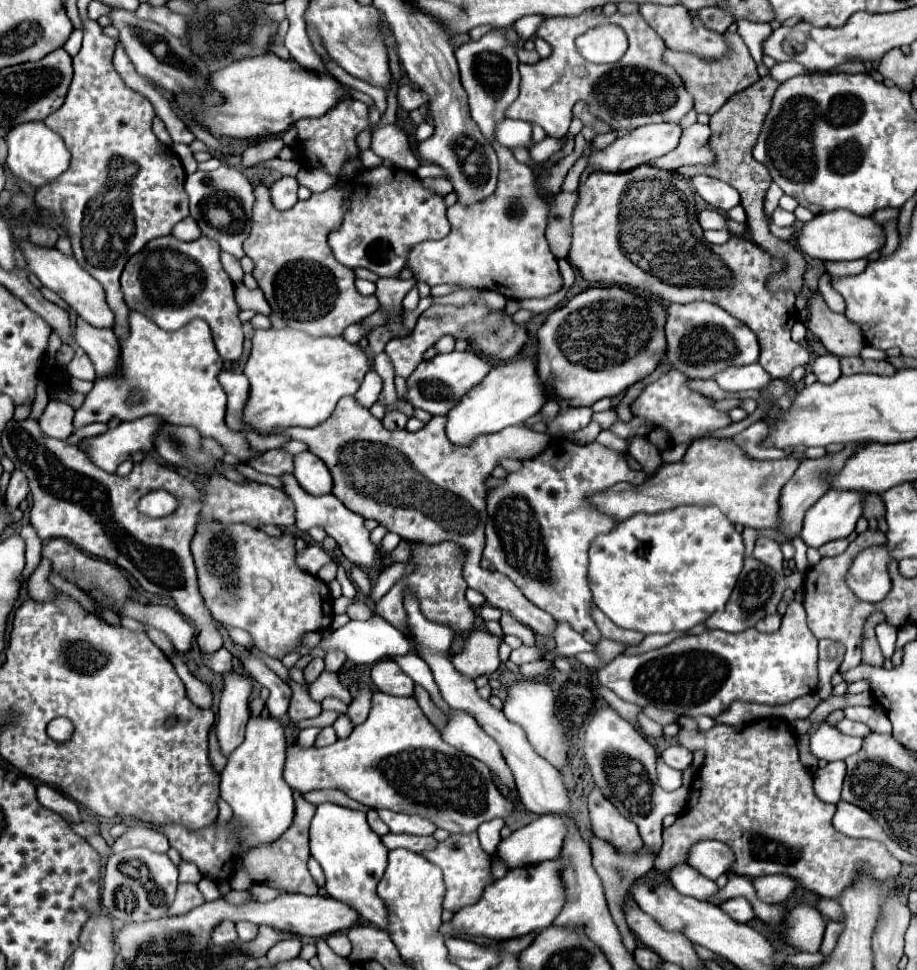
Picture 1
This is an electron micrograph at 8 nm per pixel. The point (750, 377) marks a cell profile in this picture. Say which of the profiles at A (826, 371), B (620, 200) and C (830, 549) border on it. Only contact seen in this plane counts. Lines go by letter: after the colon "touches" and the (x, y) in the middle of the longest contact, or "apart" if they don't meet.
A: apart
B: touches (764, 370)
C: apart

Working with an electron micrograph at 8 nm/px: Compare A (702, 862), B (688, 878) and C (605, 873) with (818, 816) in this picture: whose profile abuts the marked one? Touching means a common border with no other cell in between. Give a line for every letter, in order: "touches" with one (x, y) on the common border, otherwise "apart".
A: touches (714, 840)
B: touches (674, 866)
C: touches (654, 860)

